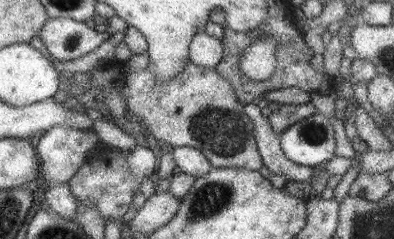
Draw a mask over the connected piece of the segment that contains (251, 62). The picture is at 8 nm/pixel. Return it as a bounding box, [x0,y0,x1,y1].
[239,38,275,81]

